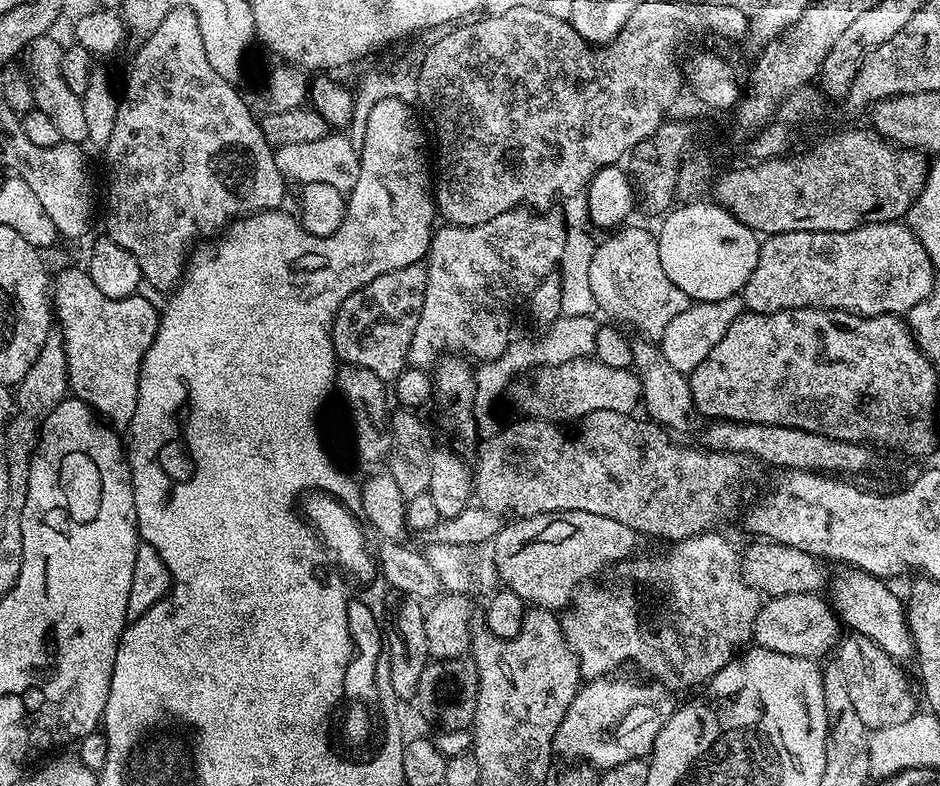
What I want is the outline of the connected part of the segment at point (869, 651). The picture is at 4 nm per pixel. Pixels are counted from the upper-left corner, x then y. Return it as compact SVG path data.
M853 635L851 639L841 643L838 650L840 656L837 655L836 660L841 666L850 701L862 724L869 731L875 732L901 725L917 715L916 698L899 661L864 636Z

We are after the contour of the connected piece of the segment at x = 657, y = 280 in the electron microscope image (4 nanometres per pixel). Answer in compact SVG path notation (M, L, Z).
M621 227L596 245L596 253L590 265L590 287L601 313L613 316L621 325L633 324L644 338L658 338L670 326L678 314L689 306L689 298L662 270L662 258L658 258L658 242L653 233L644 228Z

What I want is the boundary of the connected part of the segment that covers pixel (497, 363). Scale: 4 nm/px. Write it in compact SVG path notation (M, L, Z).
M562 315L549 326L544 339L538 342L522 342L518 338L509 342L502 355L494 360L483 361L474 369L472 379L472 403L475 407L483 408L488 402L494 401L502 392L502 388L511 380L512 376L526 368L552 367L562 365L576 359L589 357L596 349L597 330L599 321L591 316L566 316Z

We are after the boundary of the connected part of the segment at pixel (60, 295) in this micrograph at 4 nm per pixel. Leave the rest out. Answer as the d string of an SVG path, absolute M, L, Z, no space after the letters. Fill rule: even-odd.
M83 267L55 273L50 304L66 346L68 386L75 399L83 400L113 429L127 429L136 406L140 367L160 325L158 308L143 294L106 298Z

